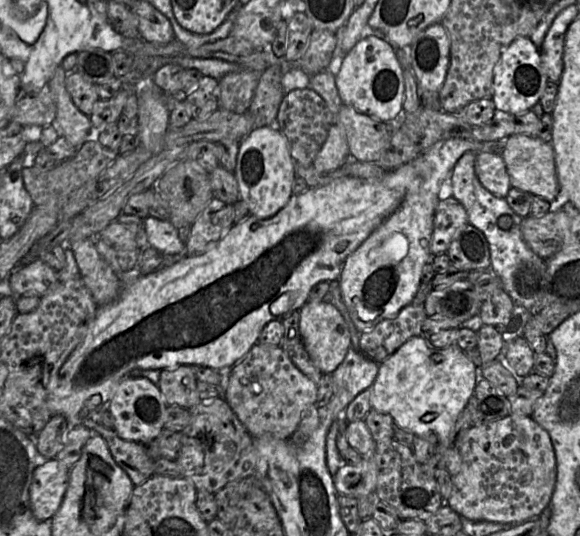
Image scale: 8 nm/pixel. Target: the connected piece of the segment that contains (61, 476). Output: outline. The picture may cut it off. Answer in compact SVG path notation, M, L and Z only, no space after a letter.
M56 458L40 460L29 488L30 508L39 520L51 519L63 501L70 468Z

